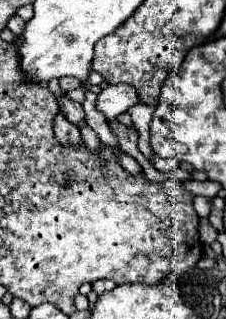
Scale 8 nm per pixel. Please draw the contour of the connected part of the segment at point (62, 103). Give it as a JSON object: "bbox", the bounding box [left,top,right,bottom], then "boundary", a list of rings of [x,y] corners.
{"bbox":[57,94,85,124],"boundary":[[[63,94],[61,98],[57,98],[57,104],[59,104],[59,110],[65,114],[65,118],[71,122],[71,124],[79,124],[79,122],[85,122],[83,118],[83,108],[79,102],[73,102],[67,94]]]}

